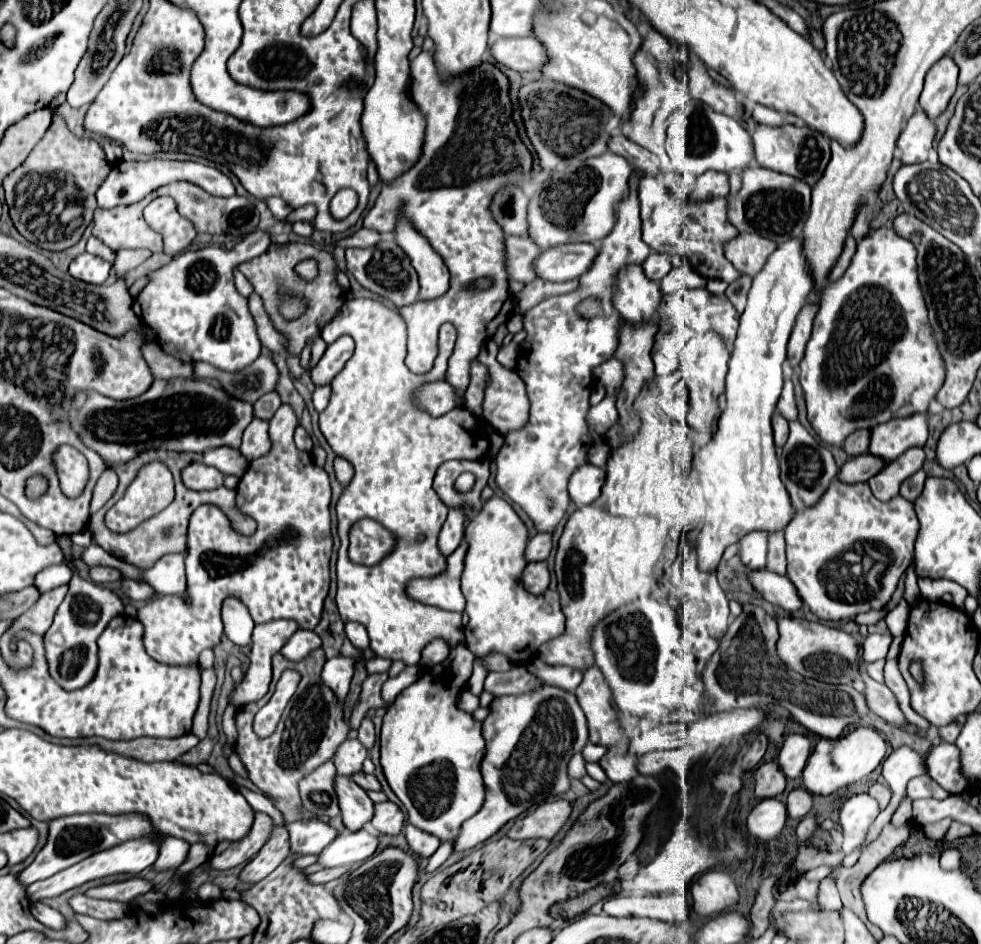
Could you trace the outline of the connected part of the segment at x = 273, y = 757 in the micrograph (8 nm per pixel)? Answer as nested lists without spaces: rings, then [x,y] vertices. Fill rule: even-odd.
[[[322,649],[312,651],[306,659],[292,663],[288,659],[284,659],[280,653],[276,653],[272,657],[272,669],[274,669],[274,677],[270,683],[270,691],[256,703],[248,703],[242,705],[236,711],[236,727],[238,727],[238,739],[236,739],[236,753],[248,773],[248,779],[272,801],[272,805],[282,813],[284,823],[292,823],[300,819],[300,795],[298,795],[298,781],[306,775],[310,775],[316,767],[320,767],[322,763],[330,761],[336,753],[336,747],[346,739],[348,735],[348,723],[344,723],[342,719],[342,703],[338,701],[338,697],[332,693],[332,689],[328,689],[322,679],[320,679],[320,671],[324,665],[326,657]],[[286,669],[294,669],[302,675],[298,689],[294,693],[294,697],[288,701],[280,723],[276,727],[276,731],[262,739],[252,731],[252,719],[258,713],[260,707],[264,707],[274,691],[276,681],[280,679],[282,671]]]

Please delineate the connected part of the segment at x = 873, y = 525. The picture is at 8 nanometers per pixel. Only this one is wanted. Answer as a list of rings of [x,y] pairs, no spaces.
[[[832,479],[832,485],[824,491],[820,501],[790,521],[786,529],[786,555],[788,555],[788,579],[796,585],[802,603],[818,617],[828,621],[848,621],[868,609],[882,609],[894,593],[898,579],[914,557],[914,541],[918,533],[918,519],[910,501],[900,495],[890,501],[878,501],[866,483],[846,485]]]

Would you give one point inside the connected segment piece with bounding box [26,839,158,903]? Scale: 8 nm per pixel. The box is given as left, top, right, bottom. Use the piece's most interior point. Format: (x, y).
(131, 857)

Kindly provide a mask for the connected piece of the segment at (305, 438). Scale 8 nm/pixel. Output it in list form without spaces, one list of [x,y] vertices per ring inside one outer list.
[[[296,427],[296,433],[294,433],[294,441],[296,441],[296,447],[302,449],[302,451],[312,451],[312,439],[310,435],[304,431],[304,427]]]

